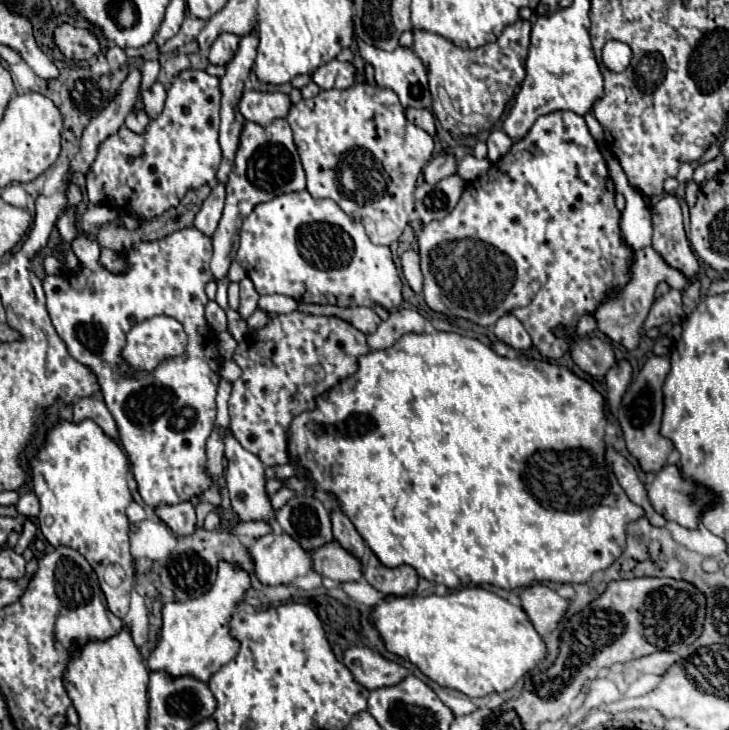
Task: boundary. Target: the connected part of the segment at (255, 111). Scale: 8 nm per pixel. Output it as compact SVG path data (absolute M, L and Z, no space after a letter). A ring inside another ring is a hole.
M246 90L240 98L240 114L260 126L268 126L276 118L286 118L290 98L282 92Z

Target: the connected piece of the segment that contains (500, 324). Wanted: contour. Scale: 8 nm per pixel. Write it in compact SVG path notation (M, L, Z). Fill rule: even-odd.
M506 314L504 318L500 318L494 326L494 334L498 340L506 342L508 346L512 346L514 350L530 350L532 348L532 338L526 332L526 328L522 326L522 322L512 316Z

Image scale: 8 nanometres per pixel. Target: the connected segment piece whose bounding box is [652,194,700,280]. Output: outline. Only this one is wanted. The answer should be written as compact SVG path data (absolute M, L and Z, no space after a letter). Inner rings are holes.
M666 194L662 200L652 204L652 218L652 248L664 258L664 262L668 262L668 266L680 270L688 280L692 280L700 272L700 264L686 240L678 198L674 194Z

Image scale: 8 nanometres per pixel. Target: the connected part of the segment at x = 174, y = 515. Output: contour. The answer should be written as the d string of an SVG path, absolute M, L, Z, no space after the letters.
M180 502L180 504L172 504L172 506L158 506L156 514L160 516L160 520L168 528L172 528L172 532L176 536L180 536L180 534L186 536L196 530L196 512L190 502Z

